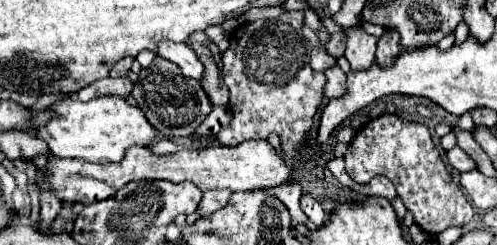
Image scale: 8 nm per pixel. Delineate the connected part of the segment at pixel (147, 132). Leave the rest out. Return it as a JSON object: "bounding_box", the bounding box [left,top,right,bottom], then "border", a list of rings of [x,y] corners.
{"bounding_box":[36,96,154,162],"border":[[[100,96],[90,102],[80,100],[62,100],[52,106],[58,114],[46,126],[36,130],[38,138],[46,140],[50,152],[58,158],[80,158],[86,162],[120,162],[128,148],[142,146],[146,148],[154,138],[154,126],[142,116],[138,106],[130,106],[120,96]]]}

